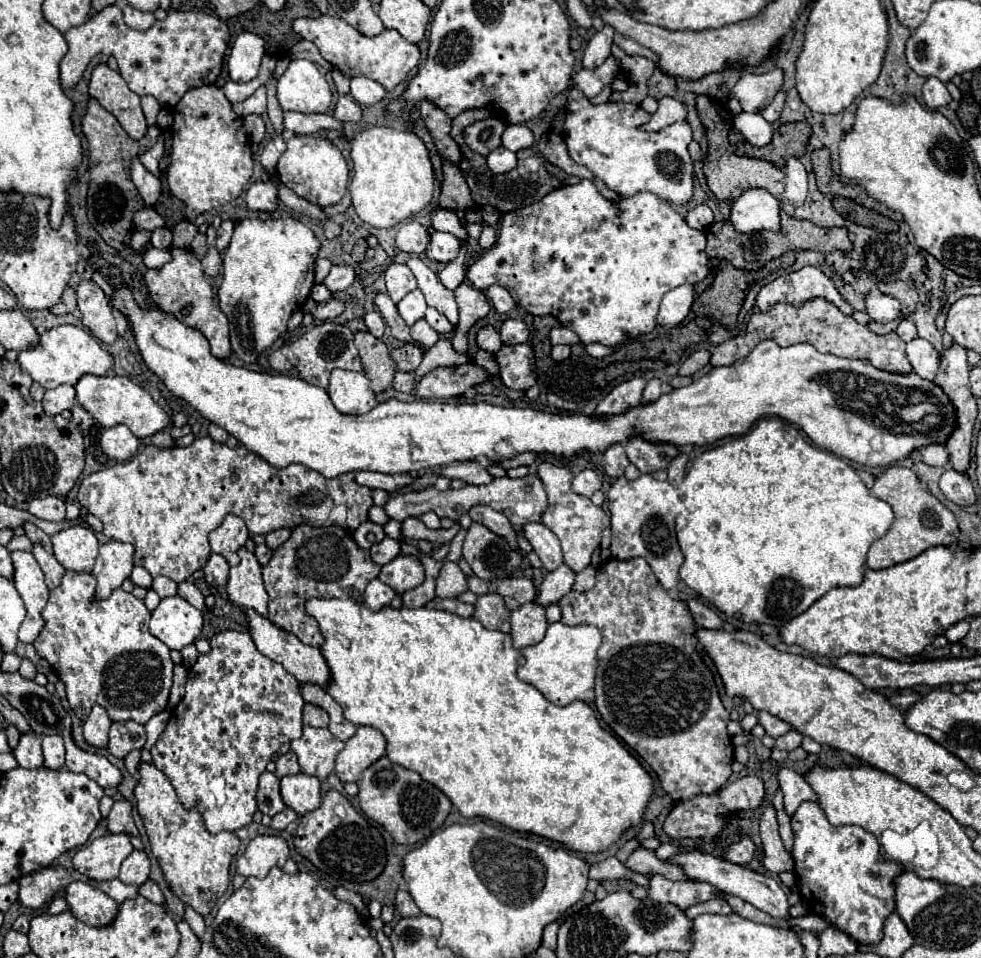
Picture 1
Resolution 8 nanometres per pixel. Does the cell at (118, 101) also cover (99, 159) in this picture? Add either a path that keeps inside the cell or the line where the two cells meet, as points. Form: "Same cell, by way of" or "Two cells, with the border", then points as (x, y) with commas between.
Two cells, with the border (91, 98), (96, 99), (106, 111), (112, 113), (132, 139), (141, 139), (148, 129)

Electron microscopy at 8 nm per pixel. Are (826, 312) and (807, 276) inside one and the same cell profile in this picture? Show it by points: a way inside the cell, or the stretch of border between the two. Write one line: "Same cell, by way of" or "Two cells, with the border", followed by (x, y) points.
Two cells, with the border (759, 312), (768, 312), (778, 303), (789, 303), (799, 307), (812, 299), (822, 298), (826, 299), (827, 302), (833, 303), (844, 315), (852, 316)

